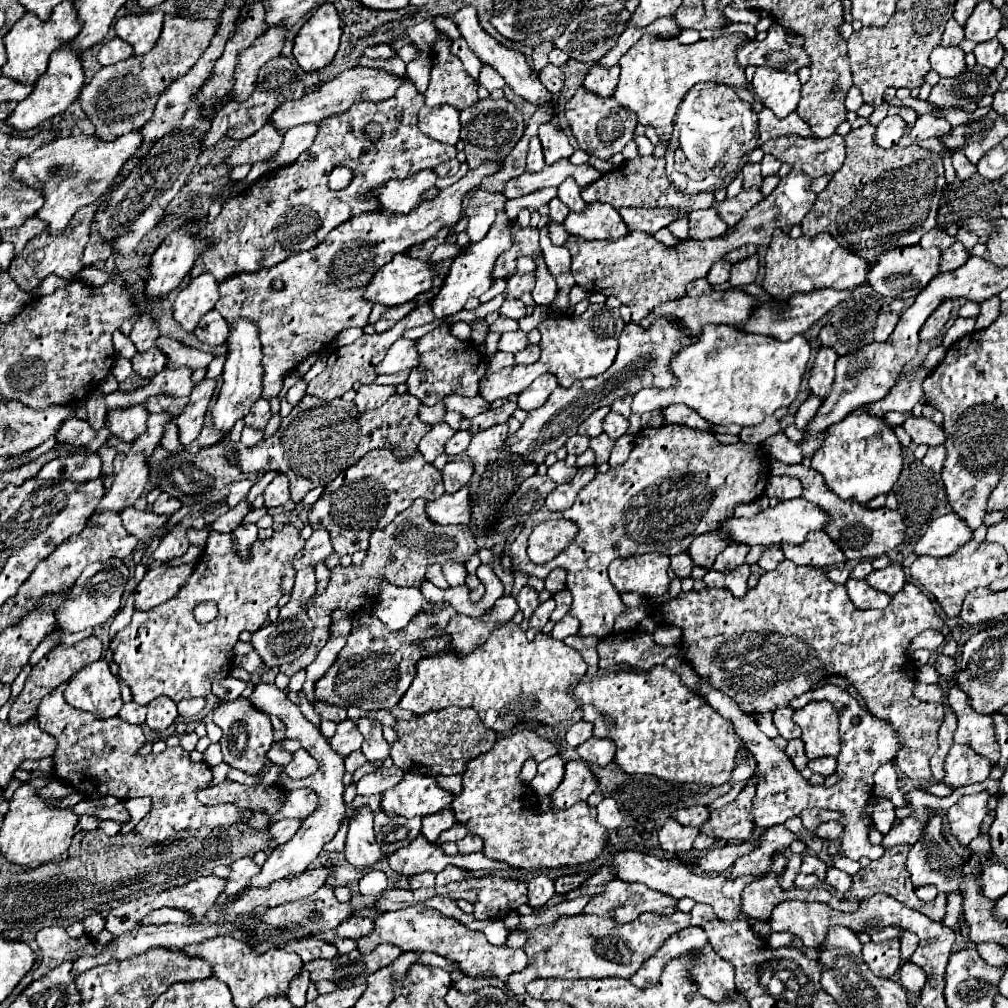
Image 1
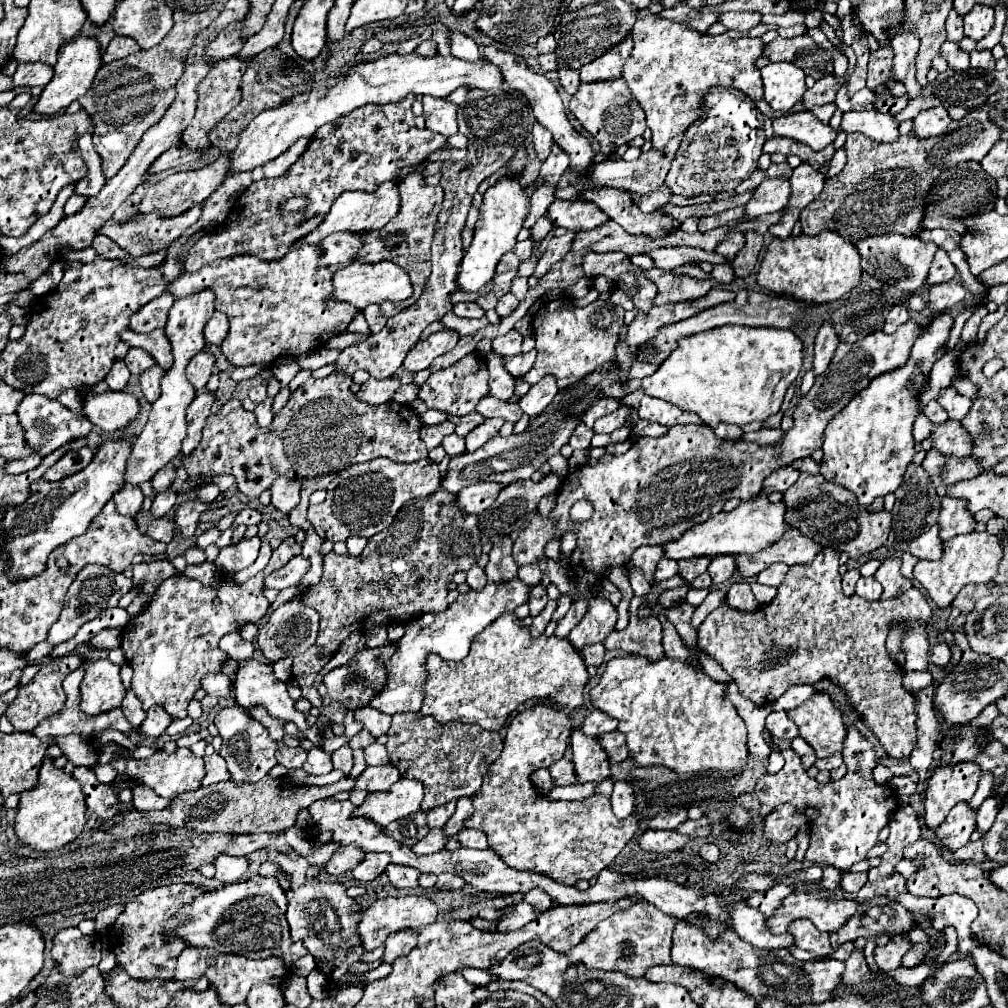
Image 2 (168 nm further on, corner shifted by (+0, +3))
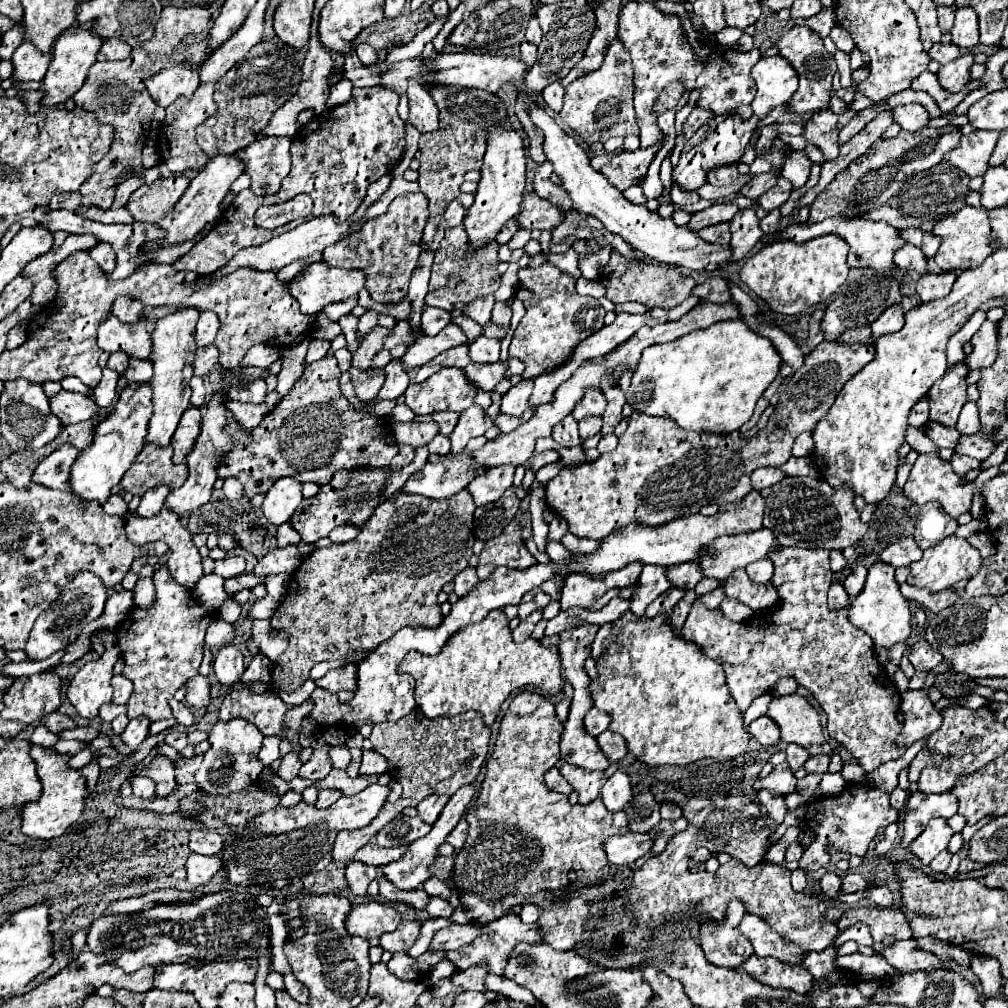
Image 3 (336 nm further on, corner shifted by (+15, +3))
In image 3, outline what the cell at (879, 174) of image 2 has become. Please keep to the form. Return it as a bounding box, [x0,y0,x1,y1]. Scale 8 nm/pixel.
[808,124,960,224]

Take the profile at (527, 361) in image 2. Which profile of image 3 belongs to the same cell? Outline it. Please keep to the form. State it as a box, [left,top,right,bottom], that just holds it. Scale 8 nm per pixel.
[466,362,508,390]

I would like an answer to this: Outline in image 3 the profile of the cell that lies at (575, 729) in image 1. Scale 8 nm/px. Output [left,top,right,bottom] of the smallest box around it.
[584,708,610,736]

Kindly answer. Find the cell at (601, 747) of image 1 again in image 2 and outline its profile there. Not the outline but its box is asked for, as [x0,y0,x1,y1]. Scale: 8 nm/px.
[599,730,629,762]

